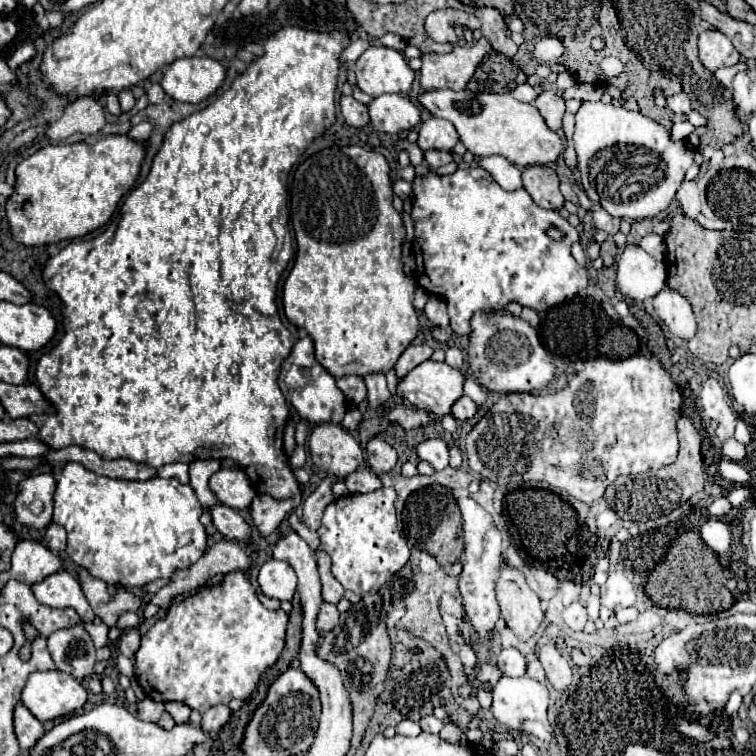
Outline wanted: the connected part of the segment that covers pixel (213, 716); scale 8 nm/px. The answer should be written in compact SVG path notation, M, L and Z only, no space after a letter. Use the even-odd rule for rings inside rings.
M212 706L210 710L206 710L202 714L202 728L208 732L208 734L216 734L230 718L232 710L228 706Z

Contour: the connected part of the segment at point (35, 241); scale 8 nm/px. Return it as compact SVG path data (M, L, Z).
M110 134L100 138L96 144L74 142L74 144L50 144L40 148L26 160L22 160L16 168L16 186L14 194L6 204L6 218L12 226L14 238L26 246L42 246L42 244L58 244L68 238L86 236L92 230L104 226L122 196L134 186L142 160L146 156L146 144L132 140L128 134Z

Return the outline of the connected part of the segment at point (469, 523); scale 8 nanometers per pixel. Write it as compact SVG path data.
M460 498L458 506L464 518L464 546L466 546L462 556L464 570L460 574L460 598L470 624L476 628L480 638L486 640L486 632L494 628L494 622L500 618L500 608L494 594L494 570L498 570L502 562L502 534L496 528L492 516L472 498Z

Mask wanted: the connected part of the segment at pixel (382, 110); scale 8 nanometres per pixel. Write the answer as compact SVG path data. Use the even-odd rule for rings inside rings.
M380 94L368 104L370 124L374 130L386 134L398 134L412 130L420 124L420 110L414 102L400 94Z

